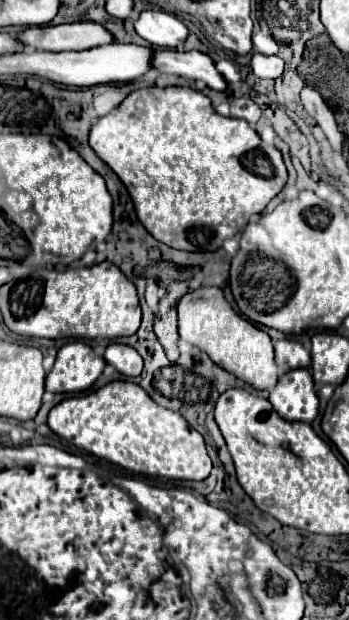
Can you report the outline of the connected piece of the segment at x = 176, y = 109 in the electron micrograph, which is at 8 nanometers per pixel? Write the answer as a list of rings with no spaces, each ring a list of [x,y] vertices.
[[[154,86],[130,92],[120,106],[98,118],[92,126],[90,146],[124,182],[140,224],[146,226],[158,242],[186,252],[218,250],[224,240],[234,238],[240,228],[248,224],[252,214],[260,214],[286,184],[286,166],[282,158],[270,160],[270,164],[274,164],[274,176],[258,176],[258,172],[242,168],[246,156],[260,150],[260,136],[246,120],[220,116],[210,100],[192,88]]]

